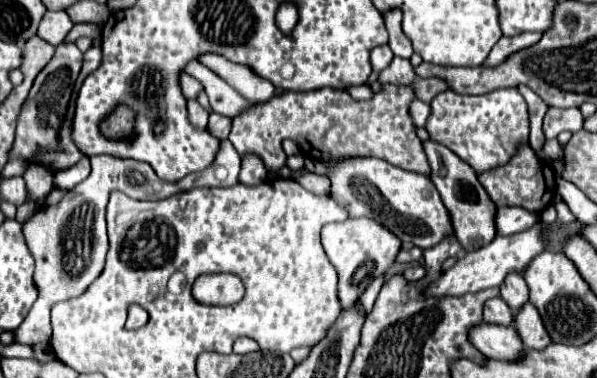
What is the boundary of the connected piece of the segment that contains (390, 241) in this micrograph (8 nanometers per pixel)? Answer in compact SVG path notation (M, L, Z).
M349 217L343 223L329 223L323 227L321 239L327 257L331 259L331 263L339 273L341 307L351 307L351 303L355 303L355 299L365 291L371 279L387 273L387 269L395 261L395 255L401 249L401 241L387 227L367 217L359 217L359 219Z

